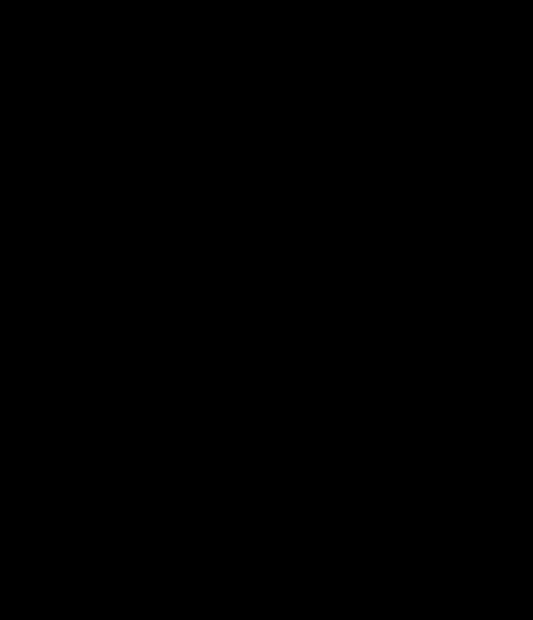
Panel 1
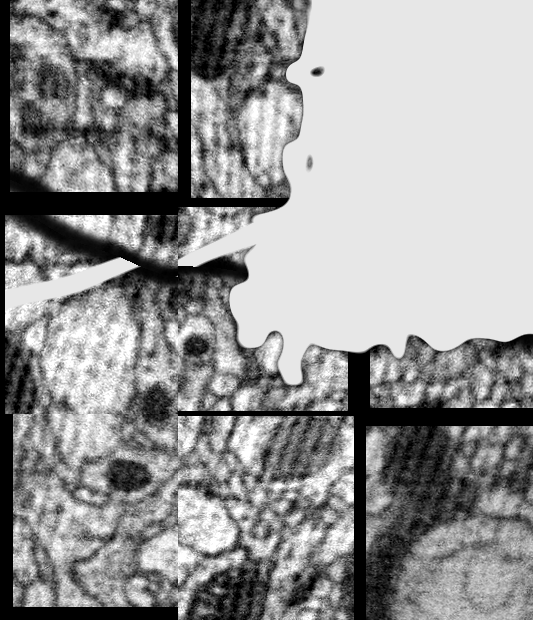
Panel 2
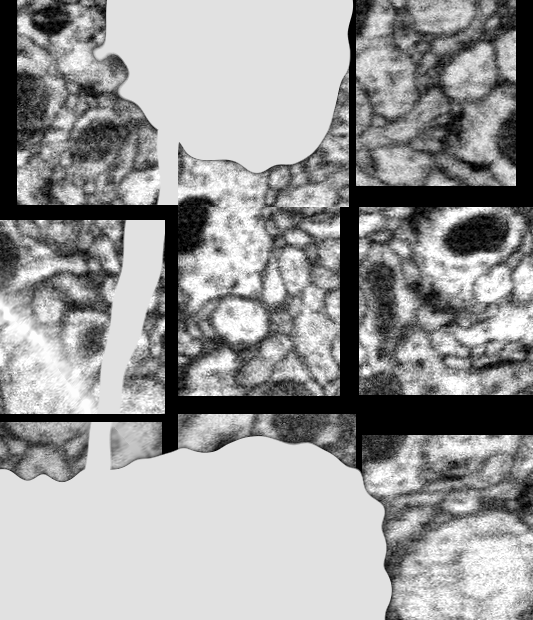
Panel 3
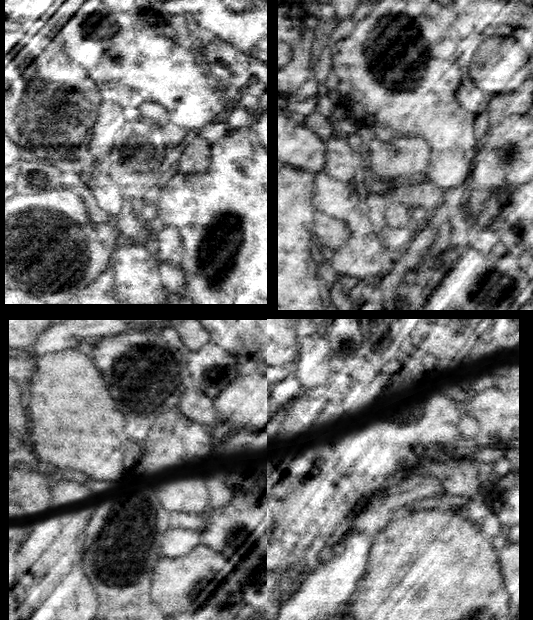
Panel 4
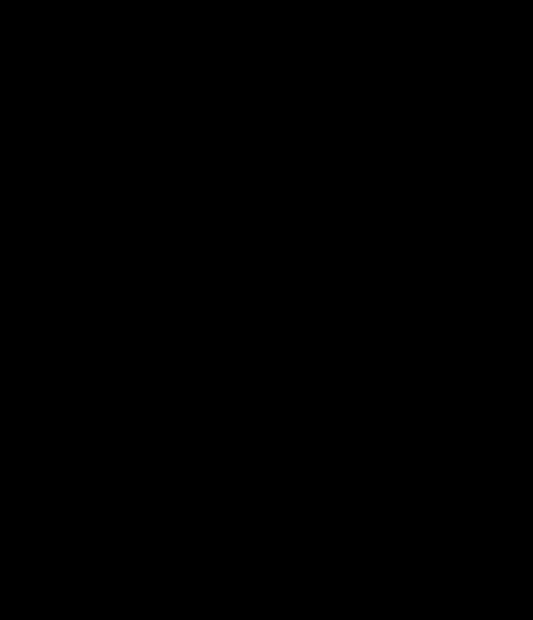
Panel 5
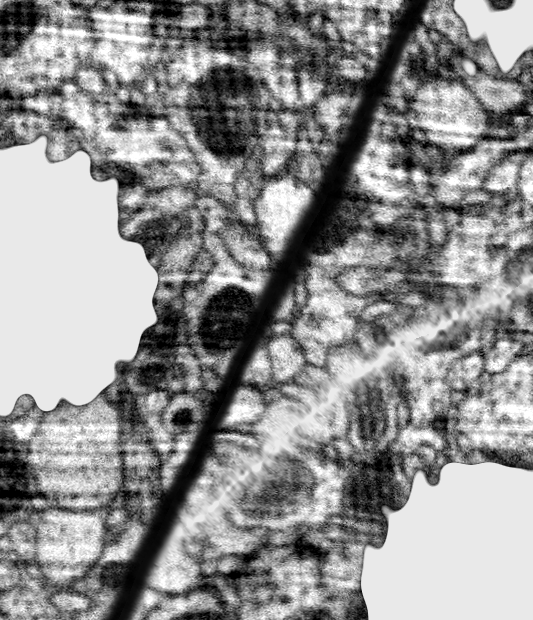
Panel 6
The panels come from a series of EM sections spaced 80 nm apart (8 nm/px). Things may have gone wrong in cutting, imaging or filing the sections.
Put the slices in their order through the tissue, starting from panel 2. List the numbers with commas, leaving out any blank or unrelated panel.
2, 6, 3, 4

